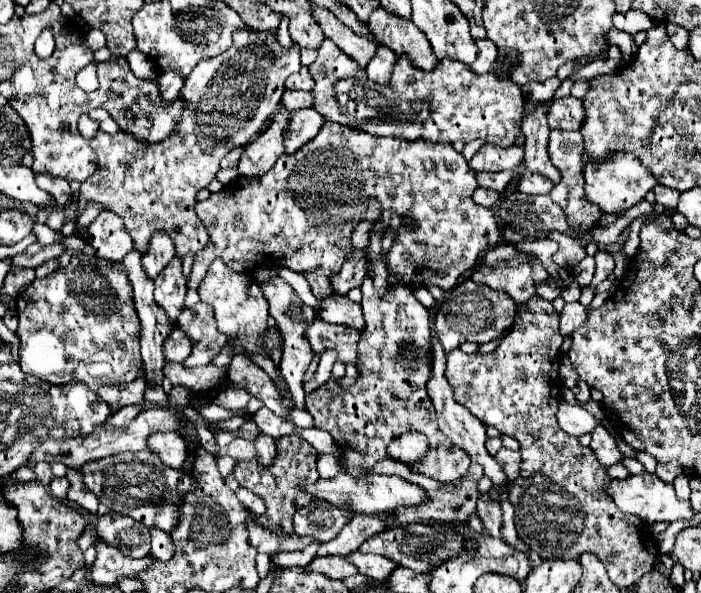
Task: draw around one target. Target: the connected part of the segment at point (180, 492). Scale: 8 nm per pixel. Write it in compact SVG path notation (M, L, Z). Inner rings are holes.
M153 451L125 453L117 457L113 455L109 459L99 459L97 463L81 467L81 473L83 483L89 487L89 491L97 495L99 503L107 505L111 511L129 515L145 523L147 527L157 527L165 533L171 533L177 525L183 497L197 489L197 479L193 479L193 473L183 473L167 467Z

